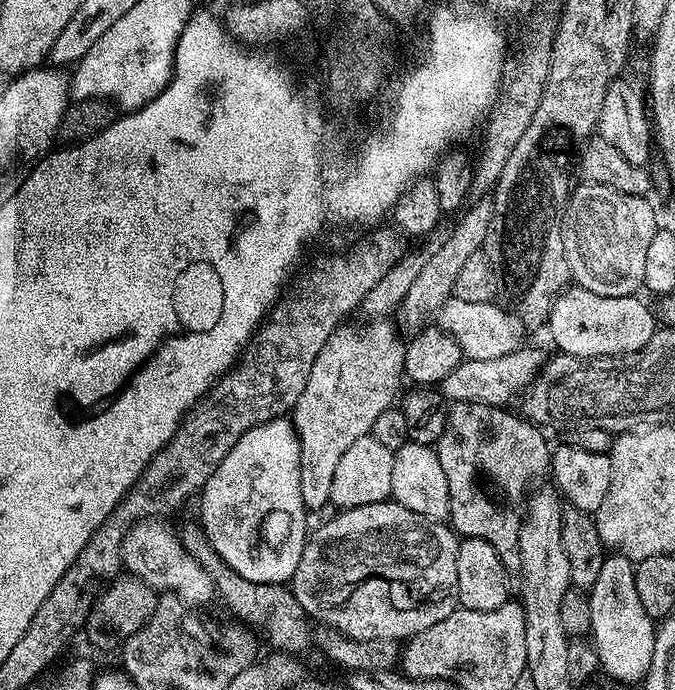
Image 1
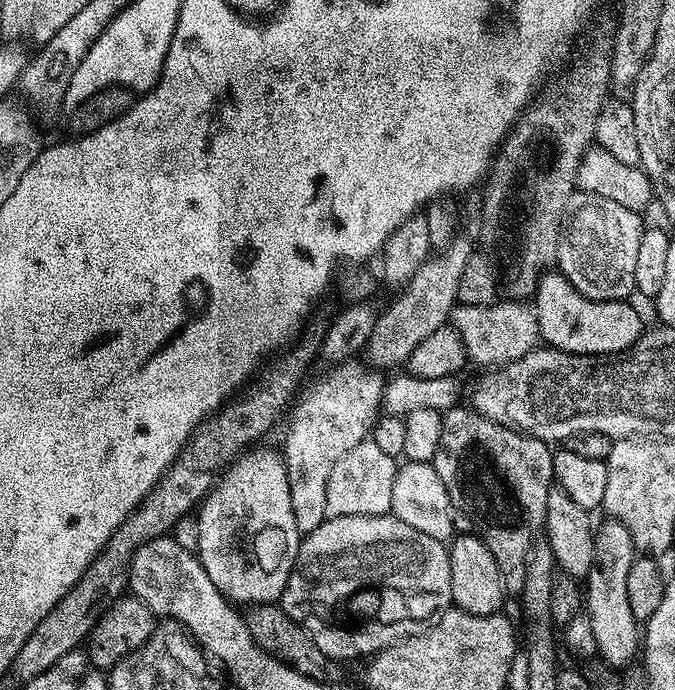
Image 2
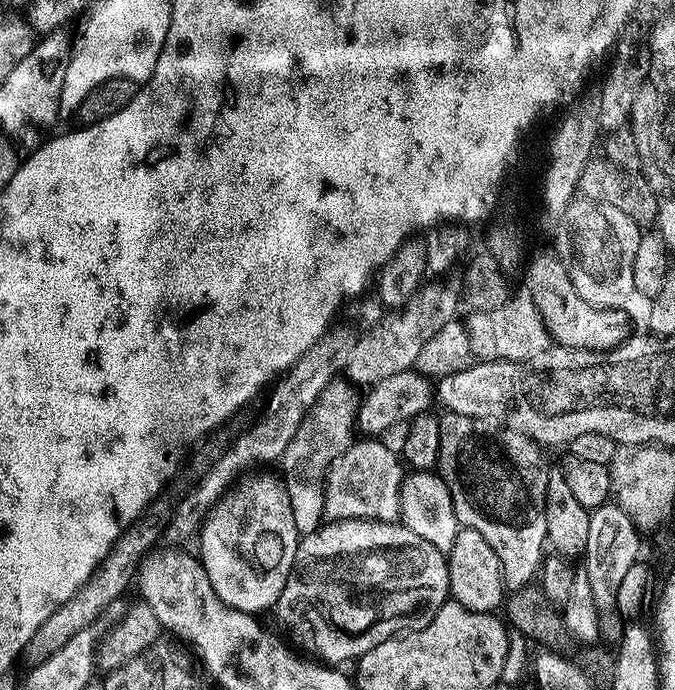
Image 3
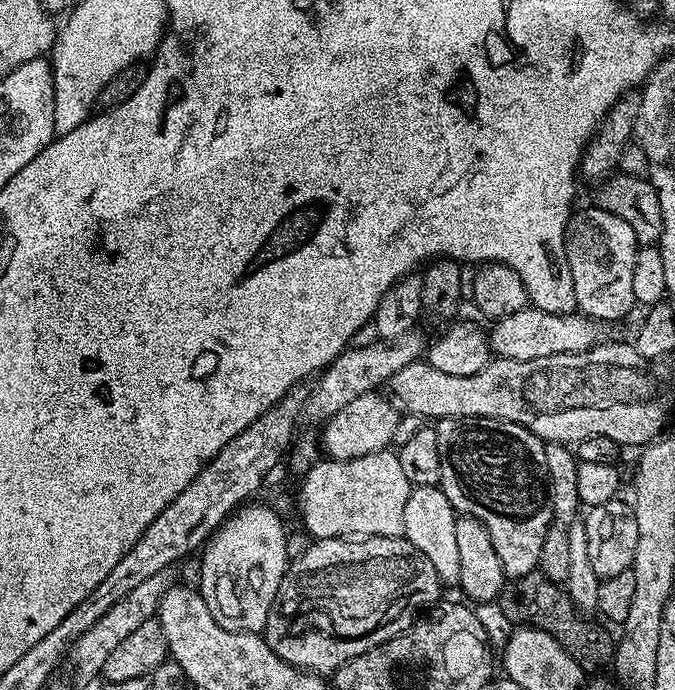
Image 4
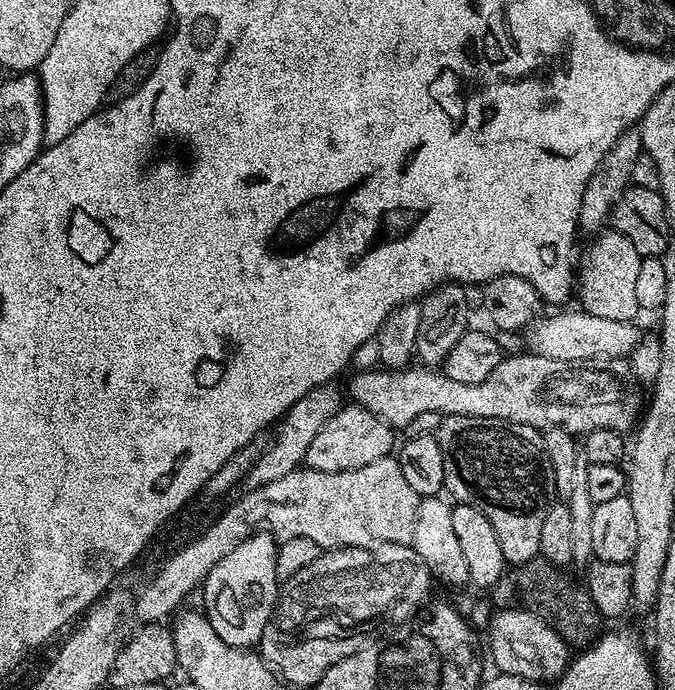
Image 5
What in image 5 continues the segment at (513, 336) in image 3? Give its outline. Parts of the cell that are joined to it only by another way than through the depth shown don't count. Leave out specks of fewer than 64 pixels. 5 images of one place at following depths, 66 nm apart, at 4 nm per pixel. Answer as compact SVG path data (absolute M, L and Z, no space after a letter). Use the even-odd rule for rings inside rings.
M556 310L553 316L547 314L541 315L527 329L526 332L526 348L533 356L545 356L548 360L561 360L564 356L573 356L577 362L596 362L601 356L601 361L611 362L621 358L631 357L632 353L640 347L642 343L642 335L640 336L640 328L638 323L631 320L615 321L609 318L595 317L594 314L585 310L578 312L564 312L568 310Z

